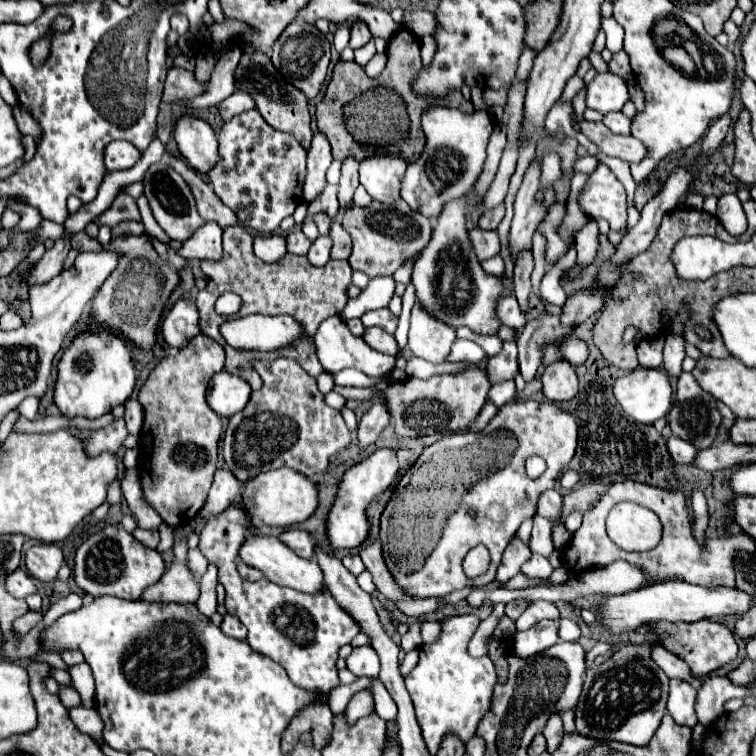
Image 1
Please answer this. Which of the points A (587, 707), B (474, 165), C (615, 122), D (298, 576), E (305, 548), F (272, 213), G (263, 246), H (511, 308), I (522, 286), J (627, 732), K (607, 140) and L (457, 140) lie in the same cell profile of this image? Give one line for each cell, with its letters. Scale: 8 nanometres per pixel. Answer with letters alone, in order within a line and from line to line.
A J
B L
C
D
E
F
G
H
I
K

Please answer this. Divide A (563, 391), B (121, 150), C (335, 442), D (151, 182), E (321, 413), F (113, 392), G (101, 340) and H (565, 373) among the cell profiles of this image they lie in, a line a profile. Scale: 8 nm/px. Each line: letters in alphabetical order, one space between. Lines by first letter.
A H
B
C E
D
F G

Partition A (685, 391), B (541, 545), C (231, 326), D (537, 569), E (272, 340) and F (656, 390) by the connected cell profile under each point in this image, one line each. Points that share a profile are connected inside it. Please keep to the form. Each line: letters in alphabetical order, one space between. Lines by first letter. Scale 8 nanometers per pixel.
A
B
C E
D
F

